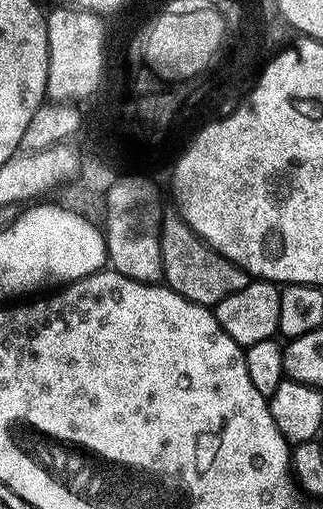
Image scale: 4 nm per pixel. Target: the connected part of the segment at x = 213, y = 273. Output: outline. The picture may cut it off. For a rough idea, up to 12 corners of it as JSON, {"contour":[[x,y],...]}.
{"contour":[[178,214],[163,217],[166,287],[215,309],[253,282]]}

